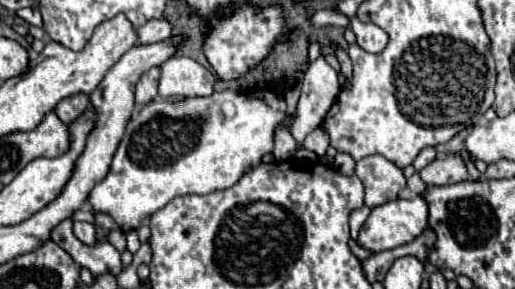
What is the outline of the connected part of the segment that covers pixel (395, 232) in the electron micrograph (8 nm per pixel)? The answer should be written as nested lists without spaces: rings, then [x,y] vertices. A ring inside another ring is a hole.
[[[418,195],[414,199],[394,199],[394,201],[388,201],[384,205],[378,205],[378,207],[372,209],[364,227],[360,229],[358,243],[362,247],[378,253],[378,251],[384,251],[384,249],[392,249],[392,247],[410,243],[426,227],[428,227],[428,203],[422,195]]]

